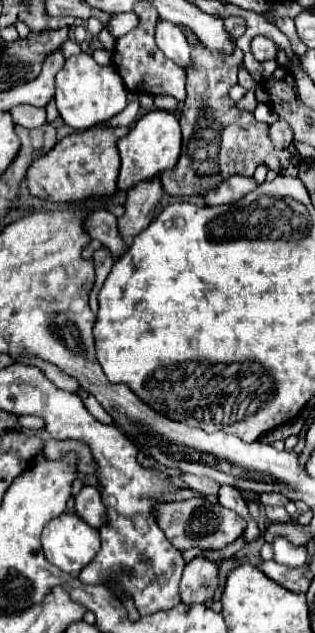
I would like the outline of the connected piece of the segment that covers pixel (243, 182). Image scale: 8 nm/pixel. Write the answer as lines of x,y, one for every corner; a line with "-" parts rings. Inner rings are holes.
231,176
223,184
219,184
217,188
211,188
211,192
203,192
203,200
205,200
205,204
211,204
211,206
231,204
255,188
257,188
257,182
253,178

